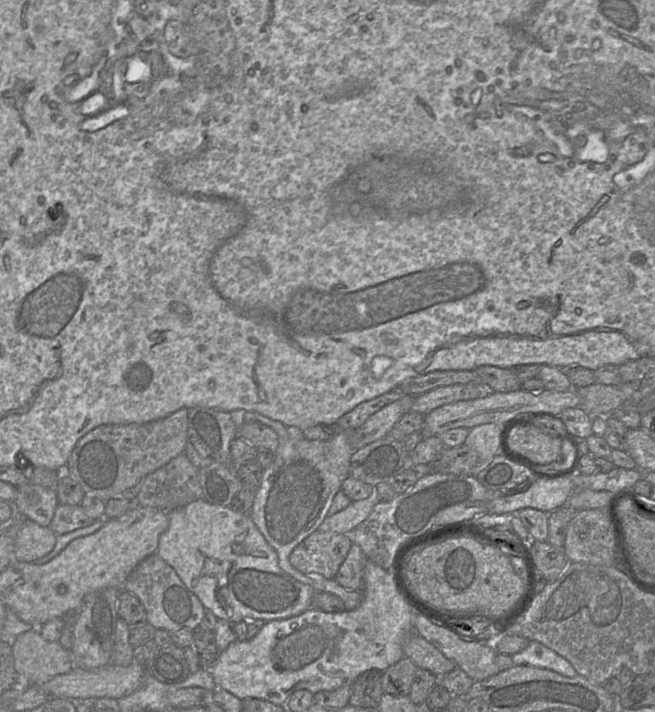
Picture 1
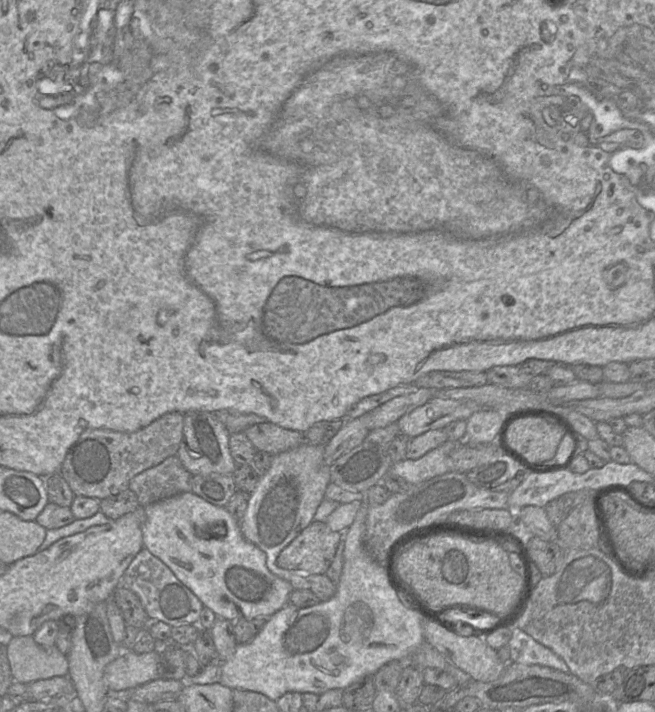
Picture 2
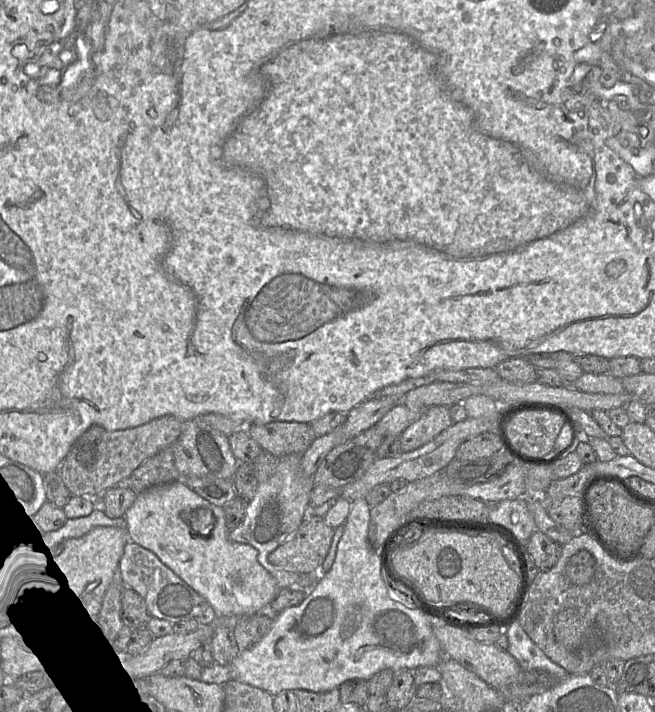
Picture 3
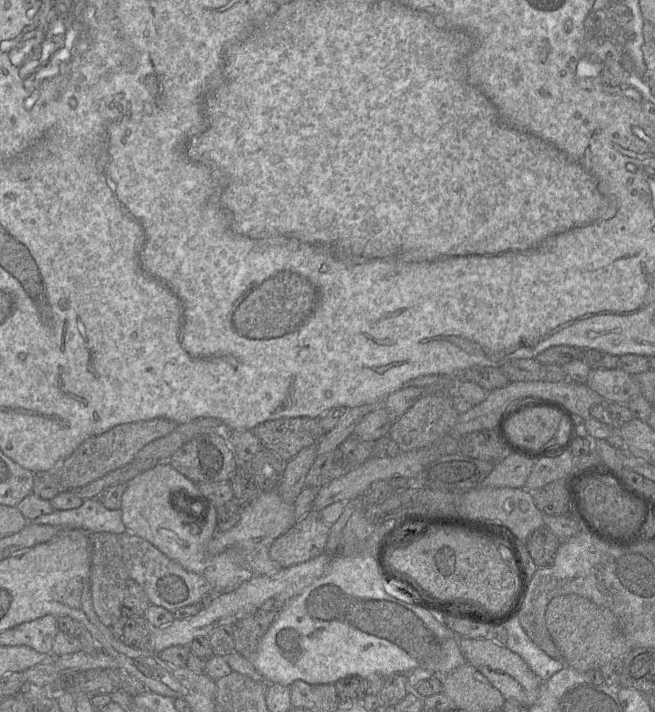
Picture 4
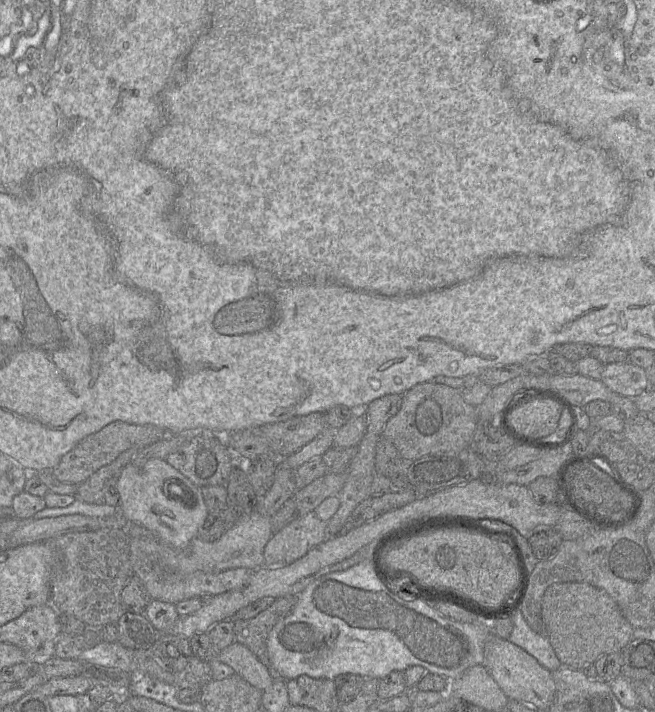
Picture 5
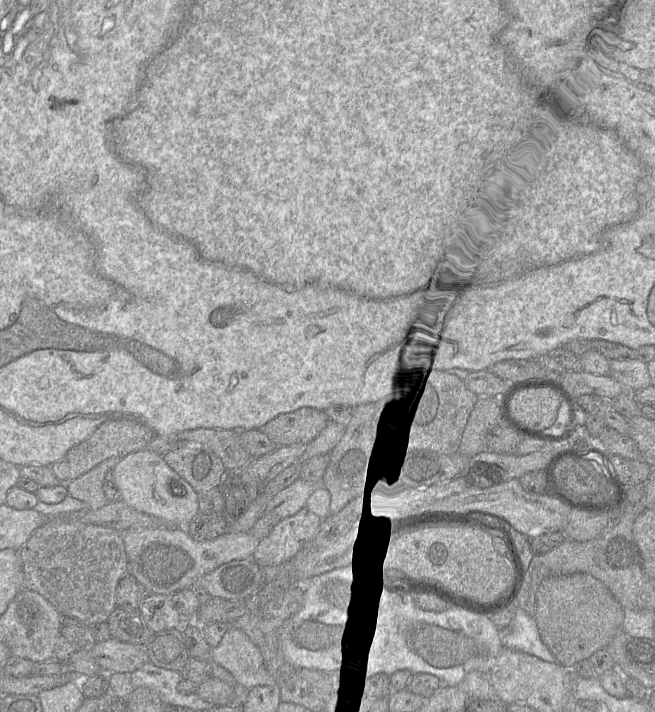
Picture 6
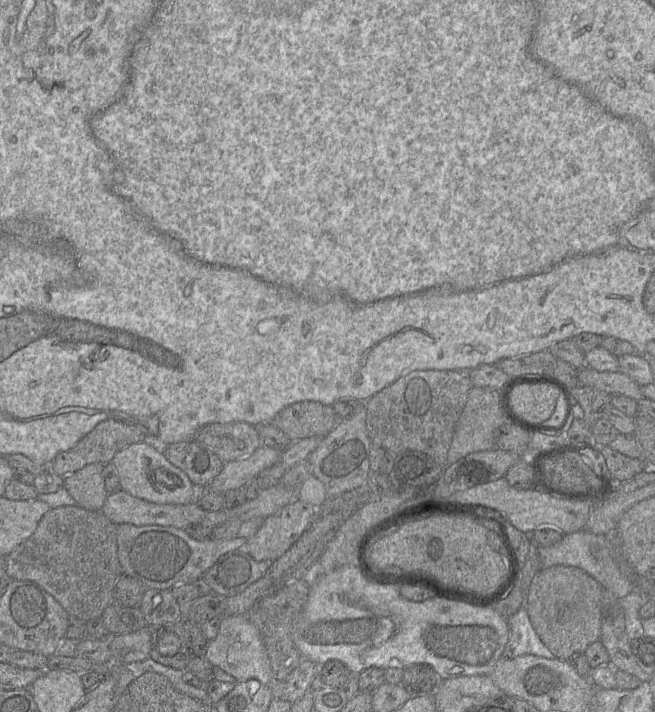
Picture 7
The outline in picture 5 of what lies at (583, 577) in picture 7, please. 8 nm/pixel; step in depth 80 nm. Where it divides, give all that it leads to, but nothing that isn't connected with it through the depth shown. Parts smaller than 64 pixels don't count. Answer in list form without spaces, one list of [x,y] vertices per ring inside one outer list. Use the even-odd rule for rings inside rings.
[[[565,582],[549,586],[542,599],[542,618],[547,638],[562,666],[581,670],[600,656],[620,653],[634,639],[633,627],[617,603],[588,583]]]

